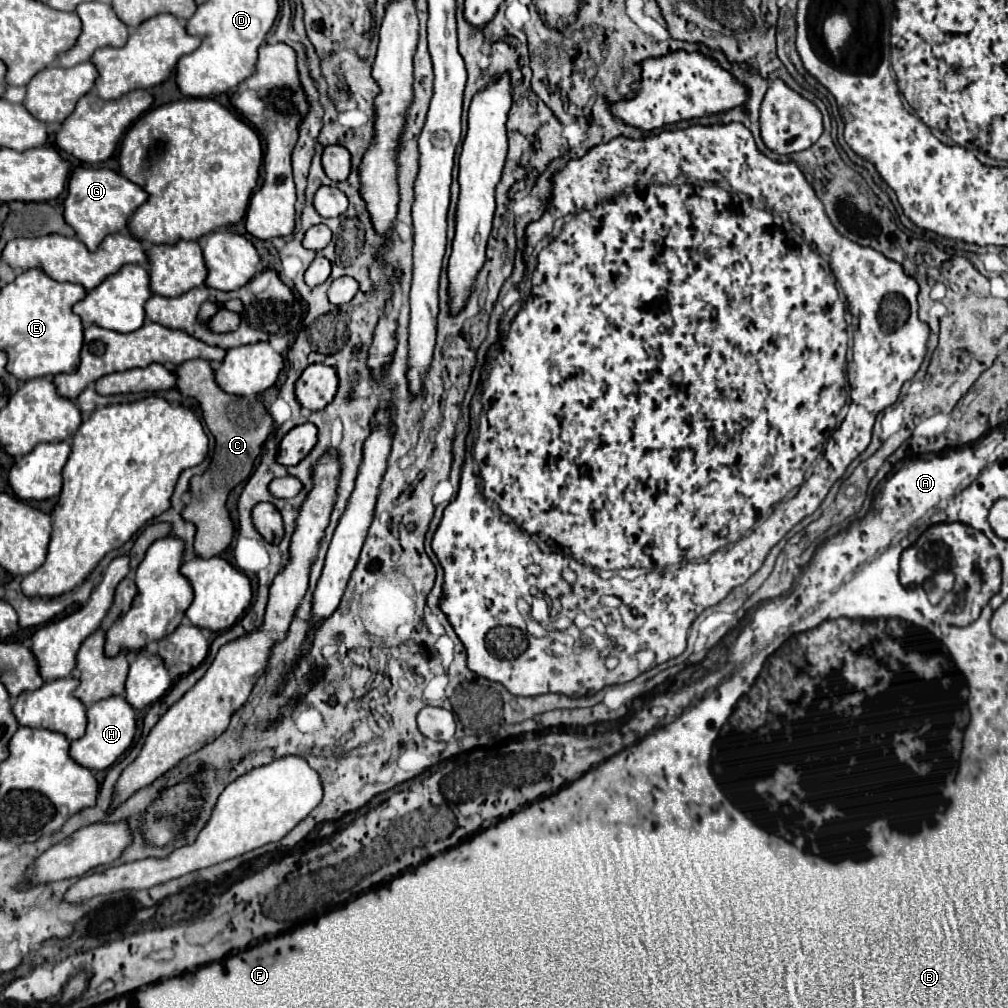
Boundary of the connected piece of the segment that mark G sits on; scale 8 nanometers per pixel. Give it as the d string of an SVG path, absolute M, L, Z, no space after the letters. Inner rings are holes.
M76 167L68 181L68 197L64 201L64 219L76 231L78 239L90 249L98 249L106 235L124 231L128 227L128 219L132 213L148 201L148 193L134 185L124 175L112 169L92 169L92 167Z

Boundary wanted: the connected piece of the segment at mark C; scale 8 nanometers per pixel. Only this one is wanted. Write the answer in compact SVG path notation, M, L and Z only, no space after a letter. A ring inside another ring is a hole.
M206 359L184 361L182 365L178 365L176 375L178 375L176 387L180 389L182 395L190 395L200 403L206 425L210 433L216 437L216 455L212 457L208 471L198 479L192 479L190 483L192 503L182 511L182 517L196 525L196 543L194 543L196 553L208 559L220 555L232 543L234 521L230 519L230 511L226 509L226 499L238 483L250 477L254 461L260 455L264 441L274 429L273 419L262 403L250 403L246 397L234 397L222 391ZM238 409L240 409L240 425L238 425Z

